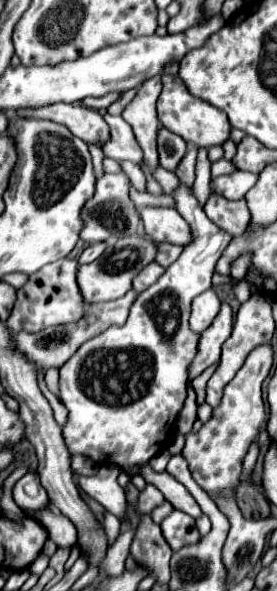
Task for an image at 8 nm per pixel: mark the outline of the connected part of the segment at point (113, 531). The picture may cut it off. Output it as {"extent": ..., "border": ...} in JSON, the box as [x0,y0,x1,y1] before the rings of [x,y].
{"extent":[104,512,120,546],"border":[[[106,512],[106,518],[104,518],[104,534],[106,534],[108,546],[112,546],[116,536],[120,534],[120,520],[116,516],[112,516],[110,512]]]}

